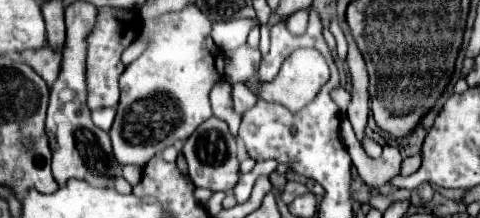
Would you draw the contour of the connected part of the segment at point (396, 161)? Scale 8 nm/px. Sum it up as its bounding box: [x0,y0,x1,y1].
[340,116,403,188]

